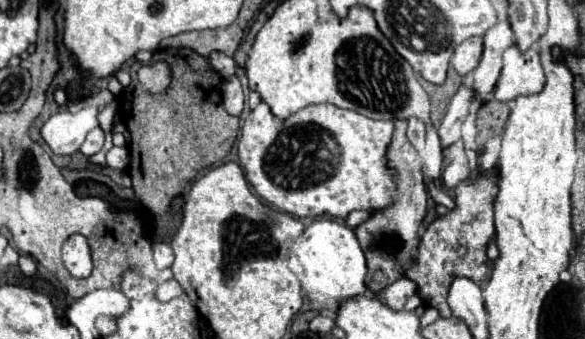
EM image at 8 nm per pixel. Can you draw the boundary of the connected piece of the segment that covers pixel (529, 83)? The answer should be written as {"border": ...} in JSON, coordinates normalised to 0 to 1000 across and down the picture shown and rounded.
{"border":[[[875,133],[862,156],[862,198],[851,251],[844,263],[844,286],[865,304],[889,280],[909,280],[926,268],[930,245],[933,227],[926,209],[923,156],[916,145],[889,156]]]}

